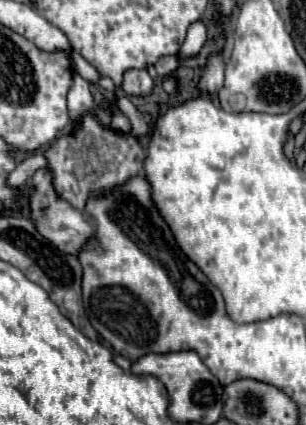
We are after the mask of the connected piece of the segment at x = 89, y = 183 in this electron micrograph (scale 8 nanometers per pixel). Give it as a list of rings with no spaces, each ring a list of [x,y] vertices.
[[[85,116],[81,128],[75,128],[69,134],[61,136],[57,142],[53,142],[45,156],[49,160],[47,168],[53,172],[57,192],[77,210],[83,210],[91,194],[107,192],[109,188],[127,182],[131,176],[141,174],[145,162],[145,152],[139,140],[129,134],[119,134],[101,126],[93,116]]]

